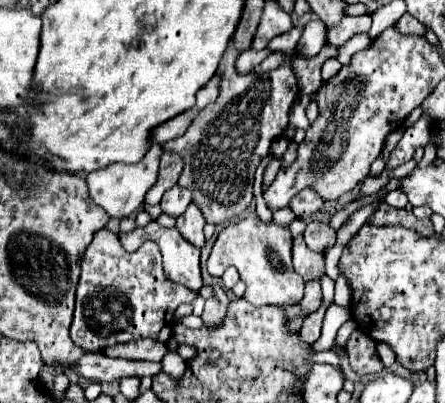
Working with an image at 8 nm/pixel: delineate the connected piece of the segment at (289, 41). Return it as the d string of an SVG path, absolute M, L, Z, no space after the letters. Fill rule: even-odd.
M295 26L293 30L289 30L289 32L285 32L285 34L279 34L279 36L275 36L275 38L269 42L267 50L271 50L271 52L275 52L275 50L283 50L283 52L291 52L291 50L295 50L297 40L299 40L299 36L301 36L301 32L303 32L303 28Z

